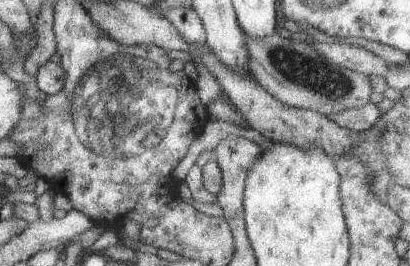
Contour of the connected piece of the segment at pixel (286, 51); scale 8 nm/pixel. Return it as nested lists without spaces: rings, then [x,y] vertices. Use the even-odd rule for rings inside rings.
[[[275,33],[257,39],[246,35],[246,46],[249,54],[248,69],[252,78],[275,99],[289,107],[311,110],[326,116],[360,108],[370,102],[370,77],[332,64],[311,44],[293,42]]]

